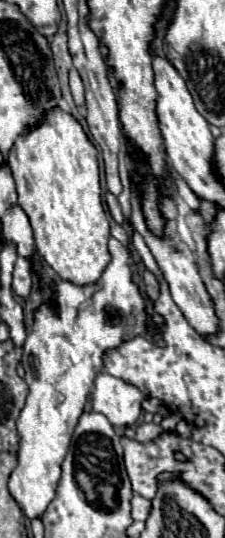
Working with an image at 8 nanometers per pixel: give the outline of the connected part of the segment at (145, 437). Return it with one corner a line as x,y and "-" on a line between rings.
140,423
138,427
136,427
136,441
140,441
140,443
150,443
150,441
154,441
158,435
162,435
164,433
164,429
160,427
160,425
156,425
156,423

